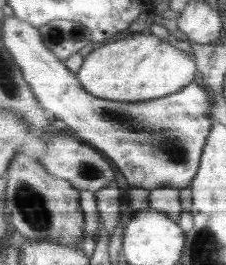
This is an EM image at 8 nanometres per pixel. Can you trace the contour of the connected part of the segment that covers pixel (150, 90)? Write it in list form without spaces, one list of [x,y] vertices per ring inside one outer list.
[[[155,34],[129,36],[123,40],[90,49],[78,72],[78,77],[87,91],[103,99],[113,101],[158,100],[183,91],[197,80],[195,56],[171,45],[167,39]]]

